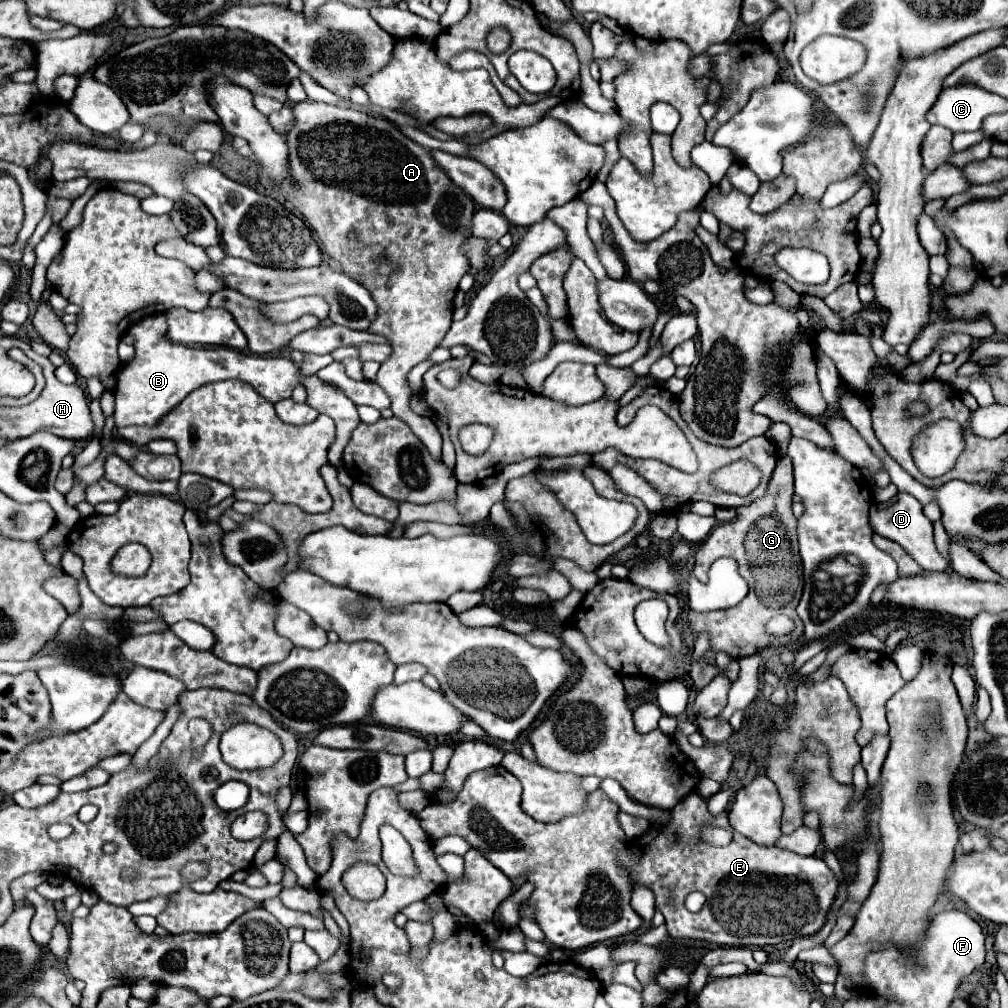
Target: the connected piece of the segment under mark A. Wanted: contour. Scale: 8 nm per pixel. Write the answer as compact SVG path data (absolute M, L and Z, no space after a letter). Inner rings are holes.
M313 100L293 104L293 114L295 124L287 132L289 178L293 186L285 188L283 194L297 206L307 226L313 230L321 250L343 270L345 276L369 288L377 304L377 316L369 326L369 334L383 336L393 348L393 356L381 364L375 382L389 394L393 414L401 418L427 446L431 456L439 460L441 434L431 418L419 416L409 408L413 392L409 388L407 374L413 366L429 358L451 328L457 284L469 272L469 260L461 252L461 246L469 238L467 228L475 212L475 202L431 160L429 150L405 138L383 118ZM381 256L385 256L385 260L393 260L393 264L401 264L401 268L393 272L393 276L381 276L381 272L377 272L377 260L381 260Z

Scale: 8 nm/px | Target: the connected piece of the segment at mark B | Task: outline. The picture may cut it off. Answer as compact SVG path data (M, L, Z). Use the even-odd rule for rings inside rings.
M149 316L135 326L129 328L135 336L135 358L119 376L115 388L115 426L131 426L131 424L157 424L161 416L165 416L173 406L177 406L189 392L195 388L237 378L249 382L263 398L269 402L279 402L283 398L291 398L291 392L303 384L305 376L297 368L295 362L287 358L261 358L261 356L247 356L243 352L231 348L191 348L185 344L171 342L165 336L165 316Z

